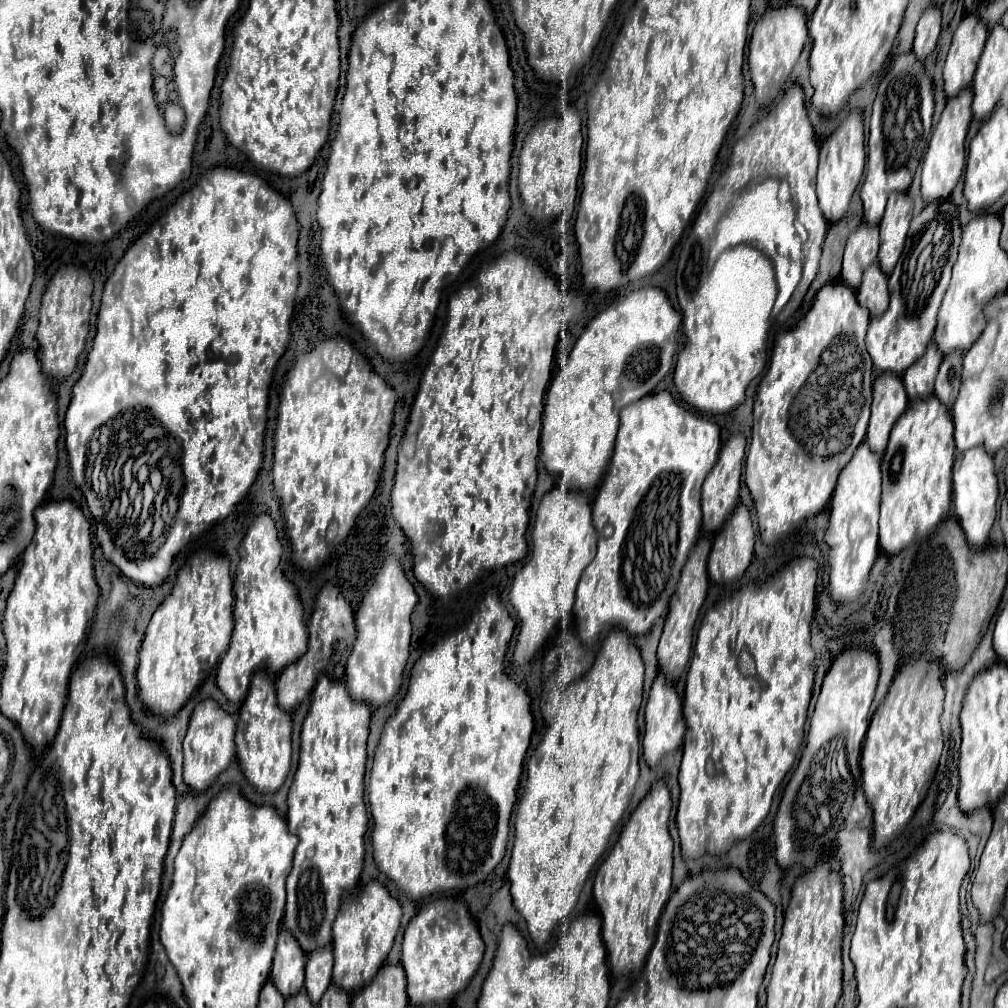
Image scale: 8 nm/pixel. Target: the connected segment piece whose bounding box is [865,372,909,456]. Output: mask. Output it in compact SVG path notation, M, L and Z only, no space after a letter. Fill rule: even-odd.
M885 372L875 380L871 420L865 436L865 442L869 444L869 448L873 448L873 452L881 456L885 454L889 432L893 430L899 416L907 410L907 404L909 404L909 398L899 376Z

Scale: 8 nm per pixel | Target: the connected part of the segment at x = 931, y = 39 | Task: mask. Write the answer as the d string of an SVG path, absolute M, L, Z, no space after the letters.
M929 6L917 24L915 44L913 44L913 54L921 62L925 62L927 56L935 50L939 32L941 32L941 10L937 6Z

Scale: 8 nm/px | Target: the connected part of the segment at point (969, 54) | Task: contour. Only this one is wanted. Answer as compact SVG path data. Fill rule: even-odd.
M977 16L963 18L959 28L955 30L953 44L949 48L943 68L947 98L957 96L961 88L967 88L973 82L973 72L983 52L987 34L987 26L981 20L977 20Z

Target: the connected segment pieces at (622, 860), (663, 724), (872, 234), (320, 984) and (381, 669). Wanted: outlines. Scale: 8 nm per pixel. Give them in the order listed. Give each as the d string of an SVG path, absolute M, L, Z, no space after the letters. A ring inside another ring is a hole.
M663 778L653 784L651 792L631 814L617 844L599 868L593 896L603 920L603 942L609 954L609 966L615 974L643 970L647 954L655 942L659 916L671 896L673 840L667 828L669 814L671 796Z
M657 676L651 688L649 702L645 706L645 736L643 736L643 756L649 766L657 766L663 756L675 752L683 744L685 720L683 720L683 704L675 688L665 680L665 676Z
M863 222L847 238L843 270L841 270L843 282L851 288L859 288L865 268L869 268L869 264L877 262L877 252L879 252L879 228Z
M325 946L325 948L311 952L307 958L307 966L305 966L305 990L315 1006L319 1004L325 988L329 988L331 974L333 974L331 946Z
M387 556L387 560L381 566L381 572L377 574L373 586L367 590L355 614L357 640L345 668L347 692L349 696L353 696L353 700L385 706L399 692L409 658L411 612L415 604L417 604L417 594L411 582L407 580L399 560L395 556Z

